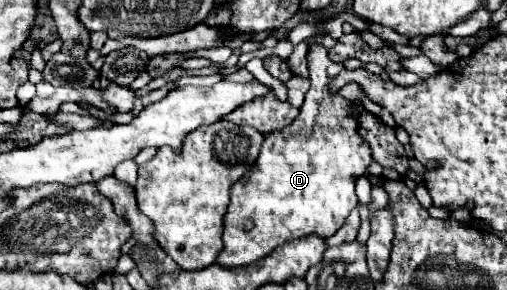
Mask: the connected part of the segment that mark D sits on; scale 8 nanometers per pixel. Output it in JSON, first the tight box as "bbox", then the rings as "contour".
{"bbox":[216,44,372,268],"contour":[[[312,44],[308,50],[308,70],[310,70],[310,90],[302,104],[300,116],[280,132],[270,132],[264,136],[260,156],[252,168],[252,174],[244,180],[238,180],[230,188],[230,204],[224,216],[224,250],[218,254],[216,264],[224,268],[238,268],[252,264],[268,256],[274,248],[298,240],[306,234],[318,234],[330,238],[346,220],[350,210],[356,206],[354,184],[366,168],[372,164],[370,148],[358,136],[358,122],[350,116],[350,108],[360,102],[348,102],[330,92],[330,82],[343,70],[342,63],[335,63],[328,58],[328,50]]]}

